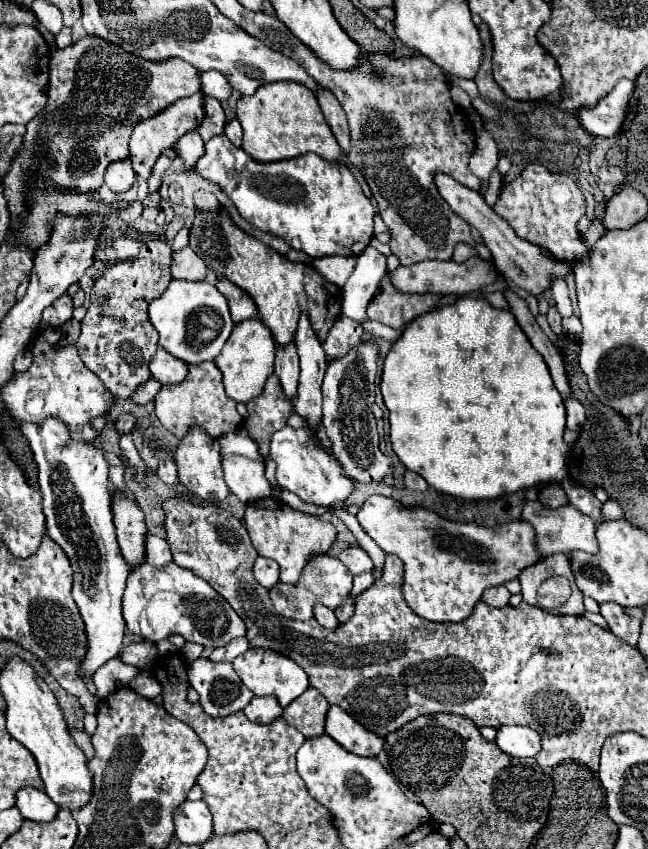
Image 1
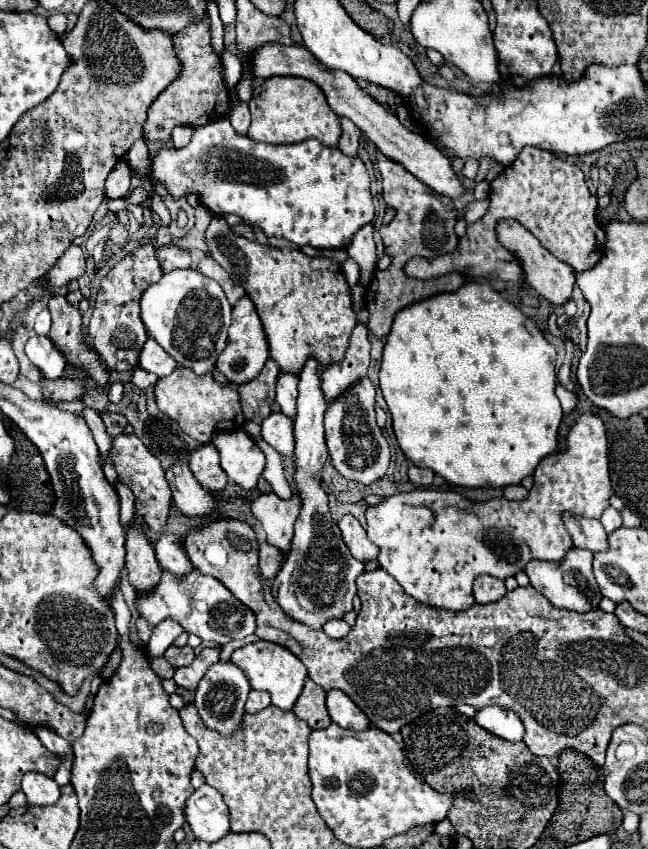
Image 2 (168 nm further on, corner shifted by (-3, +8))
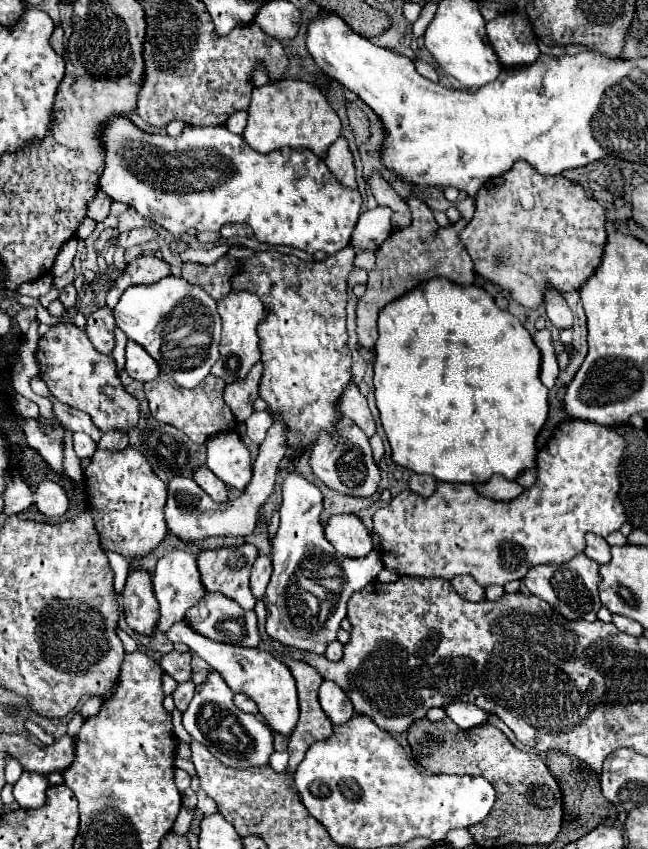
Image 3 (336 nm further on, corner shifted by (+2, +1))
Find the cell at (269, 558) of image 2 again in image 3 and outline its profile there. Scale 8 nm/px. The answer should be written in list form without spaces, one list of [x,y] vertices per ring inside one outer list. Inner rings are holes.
[[[257,556],[253,570],[251,570],[251,592],[259,600],[265,594],[265,588],[271,578],[271,558],[269,556]]]

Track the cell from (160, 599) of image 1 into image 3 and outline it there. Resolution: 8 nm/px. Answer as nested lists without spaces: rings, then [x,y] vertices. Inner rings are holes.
[[[205,594],[205,600],[201,600],[201,604],[195,604],[193,608],[189,608],[189,612],[185,614],[185,620],[189,620],[189,628],[193,628],[195,632],[201,632],[201,636],[217,640],[217,642],[225,642],[225,644],[233,644],[233,646],[259,646],[259,630],[257,630],[257,616],[255,612],[243,612],[243,608],[225,598],[223,594]]]

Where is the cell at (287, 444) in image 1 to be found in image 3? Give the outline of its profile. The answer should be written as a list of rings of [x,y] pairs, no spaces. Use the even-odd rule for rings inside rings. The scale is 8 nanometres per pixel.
[[[253,412],[253,416],[245,422],[249,440],[255,444],[261,444],[261,440],[265,440],[265,432],[271,428],[271,424],[273,424],[273,416],[269,416],[269,412]]]

